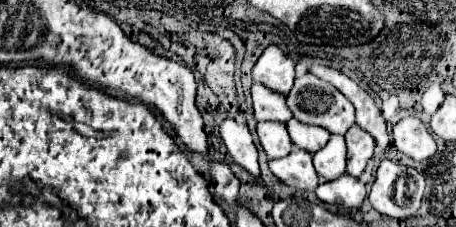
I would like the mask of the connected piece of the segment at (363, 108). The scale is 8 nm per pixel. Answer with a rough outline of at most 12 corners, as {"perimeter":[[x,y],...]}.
{"perimeter":[[314,64],[310,72],[354,104],[356,124],[380,148],[390,144],[386,120],[368,92],[340,70]]}

